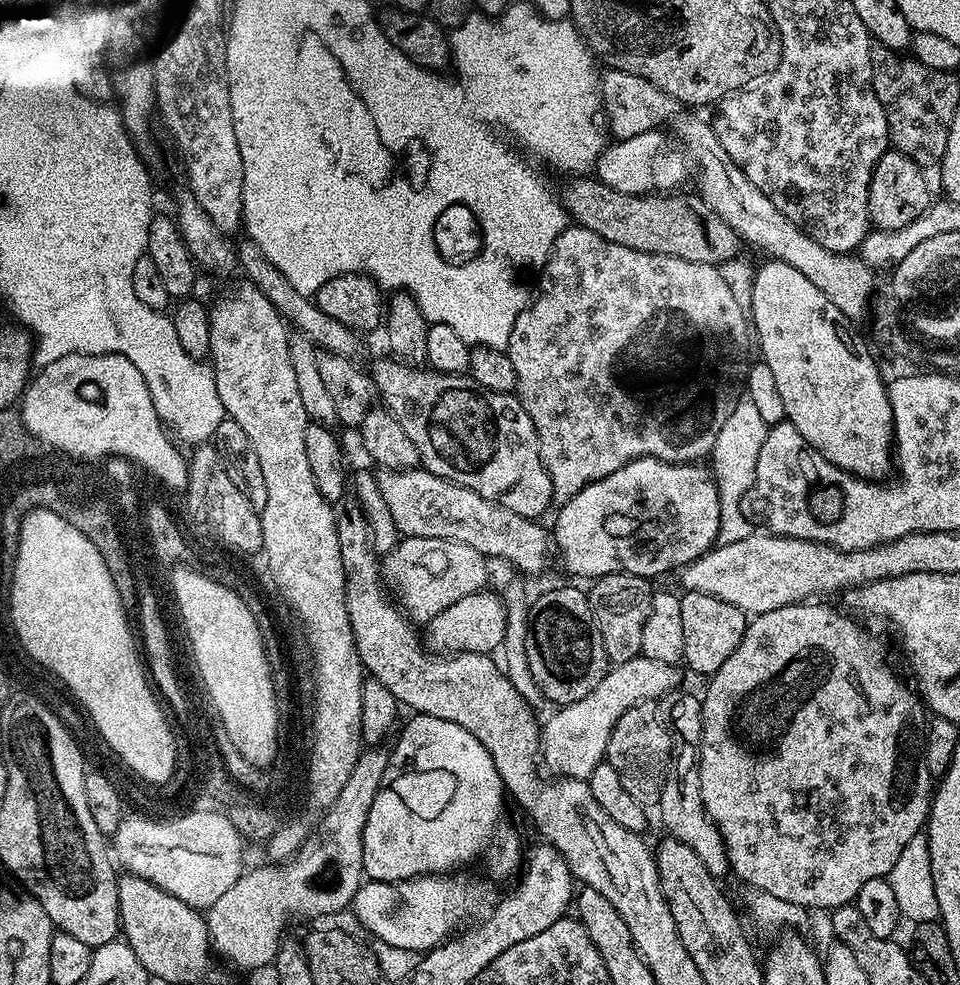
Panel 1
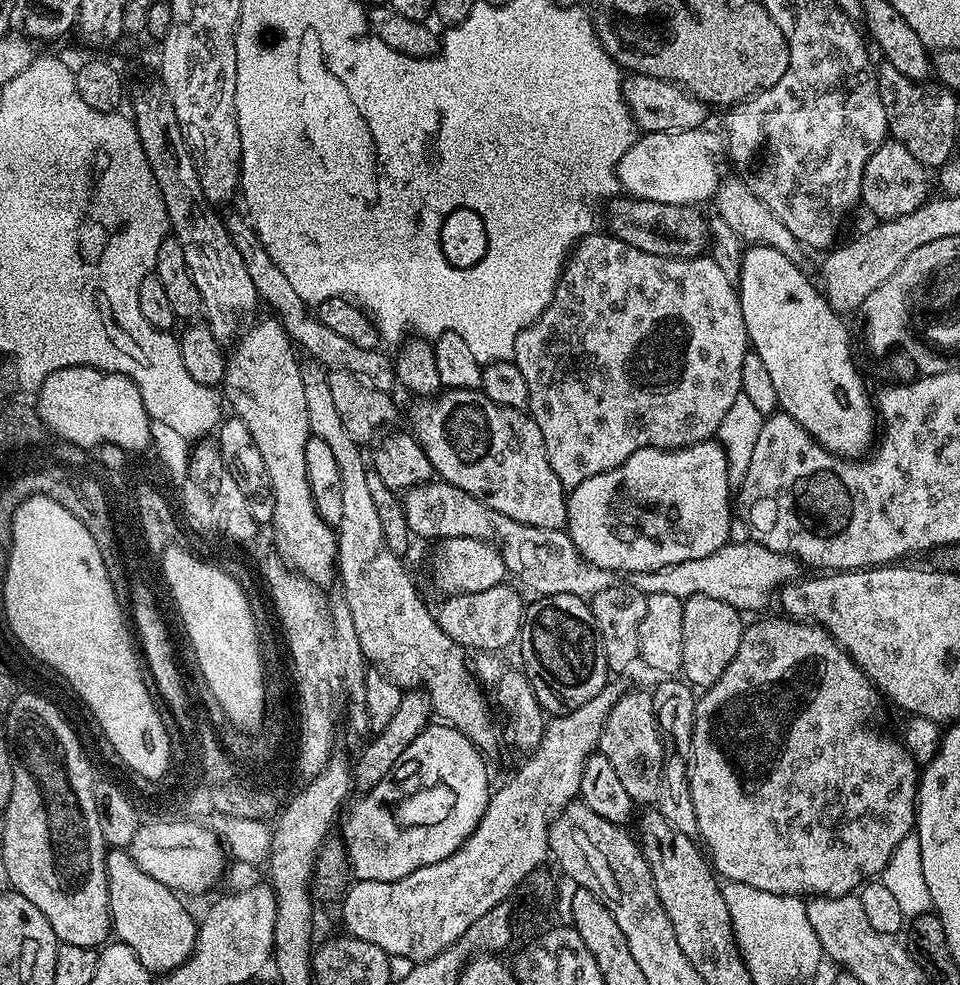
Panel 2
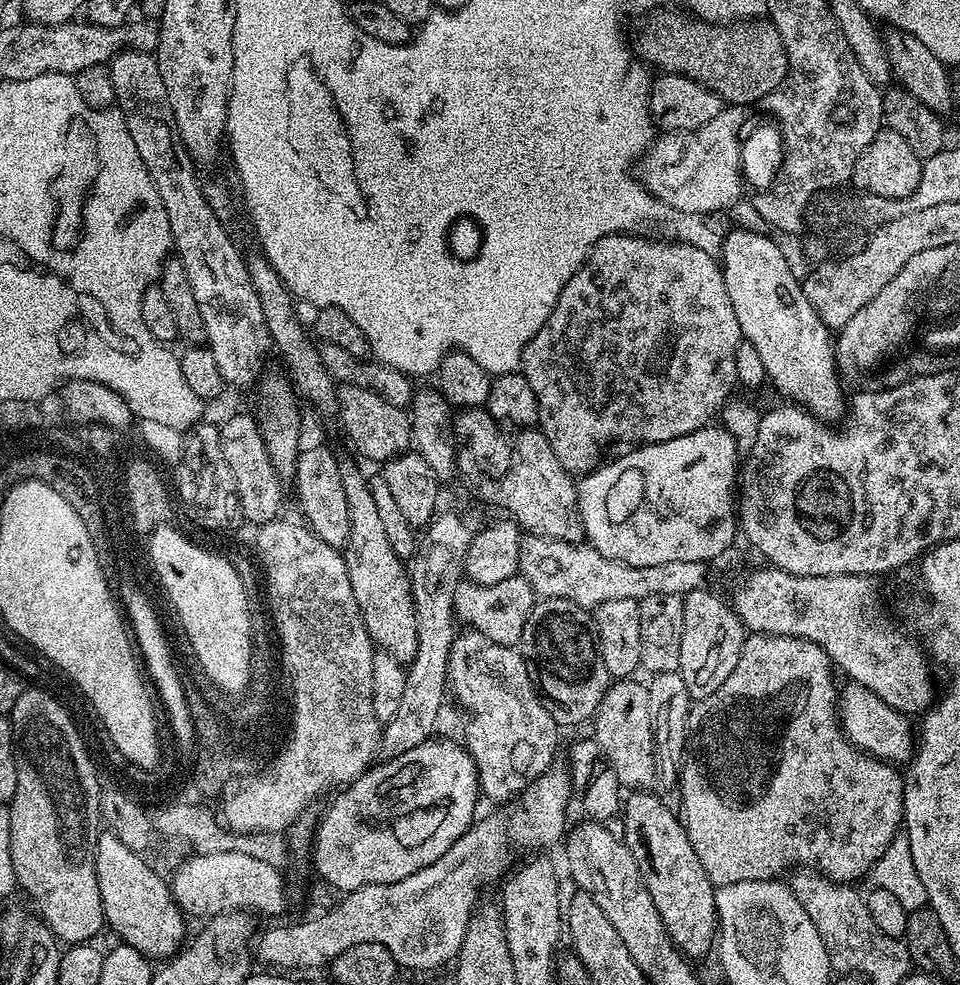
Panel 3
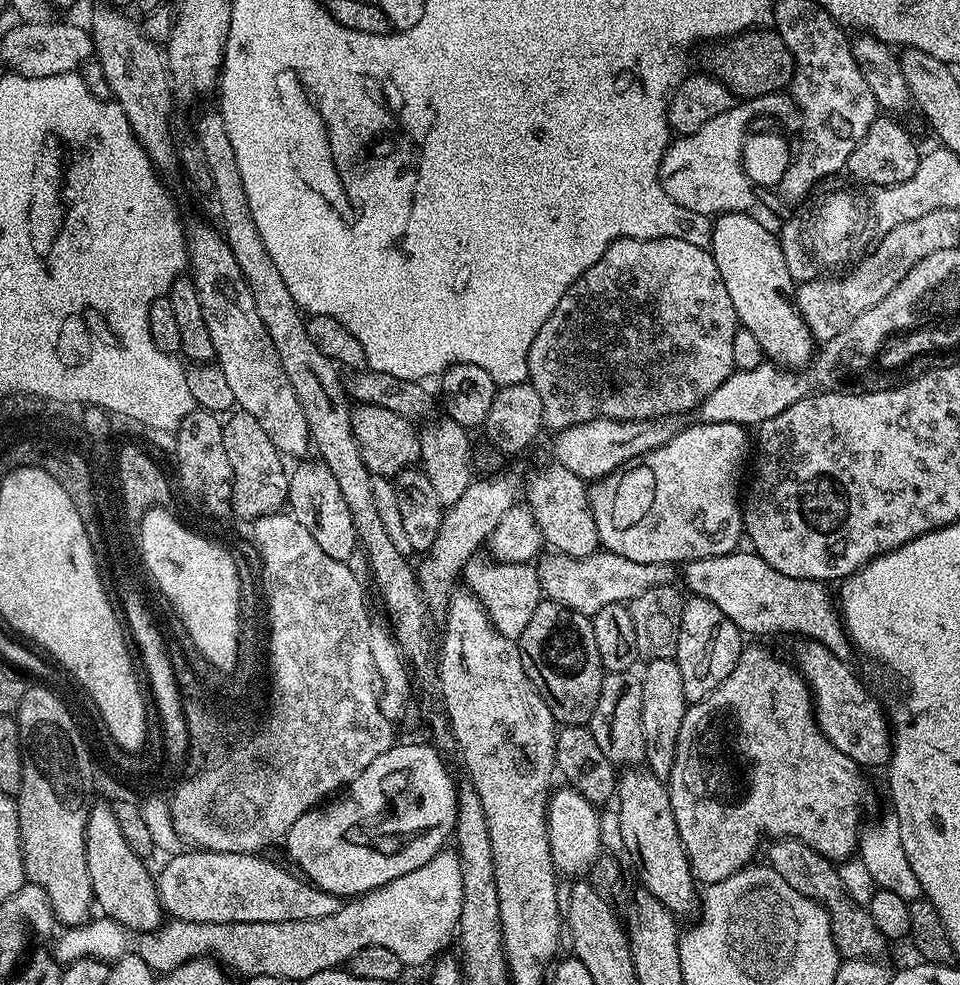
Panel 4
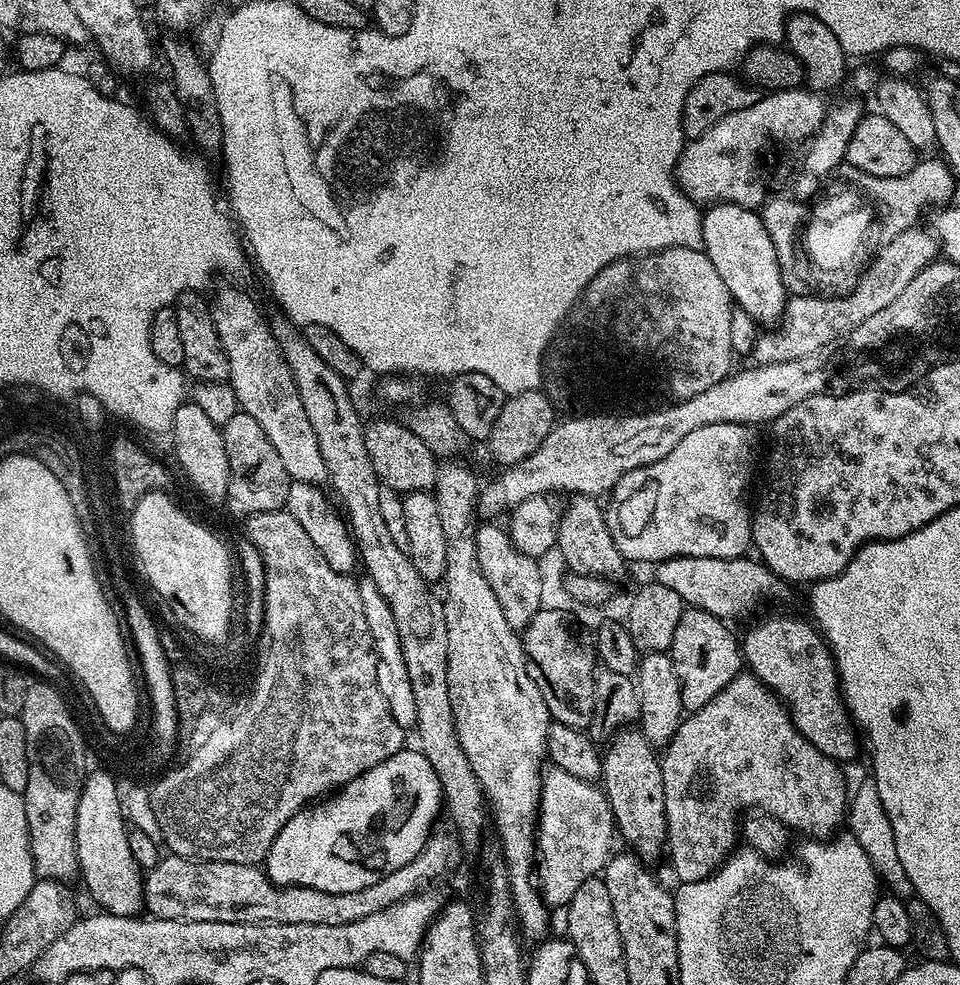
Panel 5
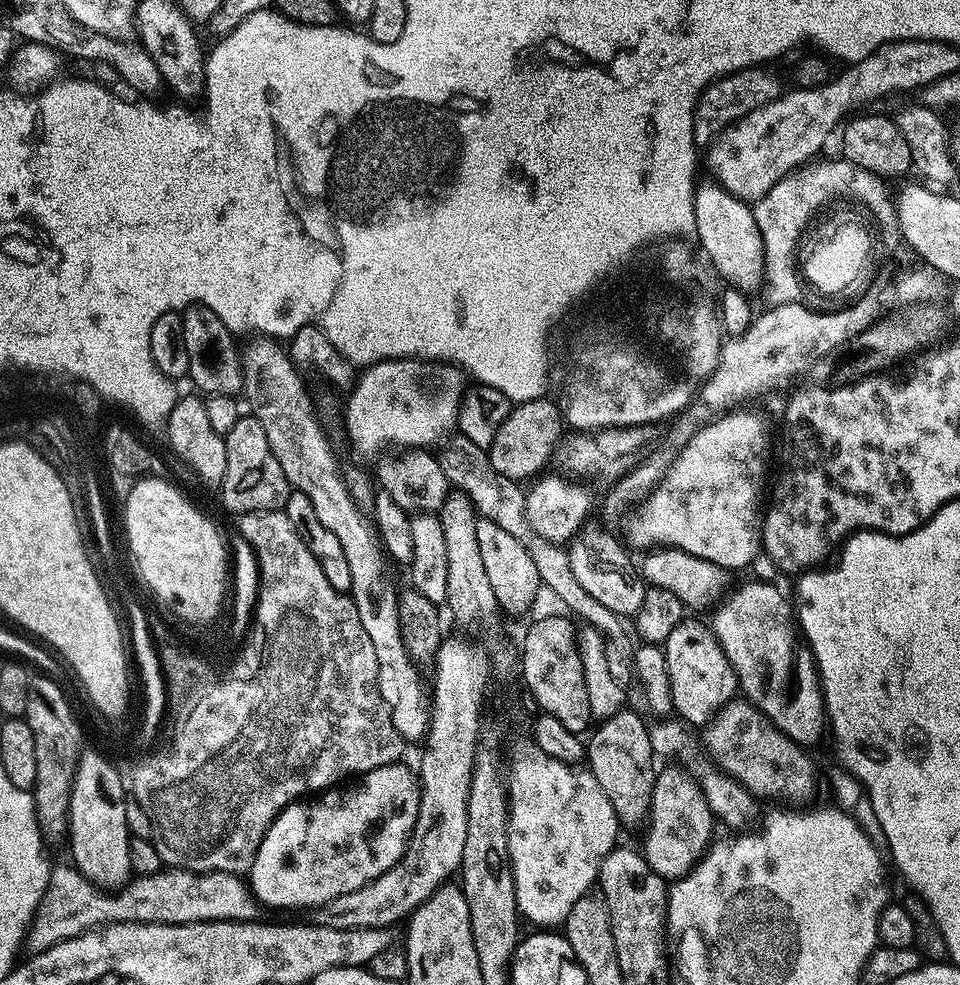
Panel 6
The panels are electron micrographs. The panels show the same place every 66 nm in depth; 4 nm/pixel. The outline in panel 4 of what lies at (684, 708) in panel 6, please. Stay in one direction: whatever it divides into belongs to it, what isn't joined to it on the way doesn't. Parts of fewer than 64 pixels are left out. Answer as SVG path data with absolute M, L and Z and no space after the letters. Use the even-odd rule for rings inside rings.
M689 595L684 601L682 626L678 630L678 650L674 657L678 670L682 670L682 690L689 704L696 704L710 695L734 670L746 640L740 628L706 598Z

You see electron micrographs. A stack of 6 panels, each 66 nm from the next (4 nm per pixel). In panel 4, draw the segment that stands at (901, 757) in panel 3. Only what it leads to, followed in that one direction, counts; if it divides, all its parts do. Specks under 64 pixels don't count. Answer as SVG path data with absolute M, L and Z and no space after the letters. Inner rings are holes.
M803 638L795 642L797 644L792 648L791 659L799 675L804 677L812 689L816 725L822 730L822 734L834 747L842 750L846 758L859 764L861 769L876 768L879 764L880 767L887 765L892 758L892 730L885 709L884 712L880 709L879 702L847 668L849 665L826 650L826 646L822 646L817 640Z

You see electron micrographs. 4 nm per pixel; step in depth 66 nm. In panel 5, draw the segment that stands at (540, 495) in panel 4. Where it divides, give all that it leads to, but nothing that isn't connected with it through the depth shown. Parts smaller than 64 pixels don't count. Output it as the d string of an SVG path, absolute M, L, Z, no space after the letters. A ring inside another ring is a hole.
M573 495L569 500L572 501L565 508L563 505L560 523L556 526L556 548L572 567L571 571L580 576L601 578L622 575L626 561L618 546L614 546L614 538L610 538L601 501L595 496L578 495Z

